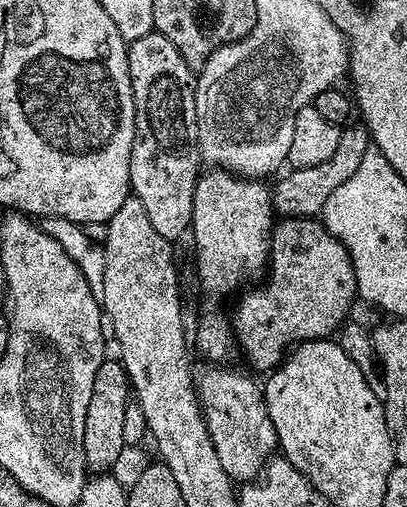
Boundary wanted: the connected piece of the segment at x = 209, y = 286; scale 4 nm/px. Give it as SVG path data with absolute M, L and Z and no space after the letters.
M216 168L206 172L199 176L194 188L189 232L192 237L194 233L194 261L198 264L198 281L202 284L203 291L210 297L226 297L229 293L237 294L254 281L253 277L261 278L267 272L270 260L270 234L273 233L276 224L274 194L271 186L262 179L237 177L235 173Z

